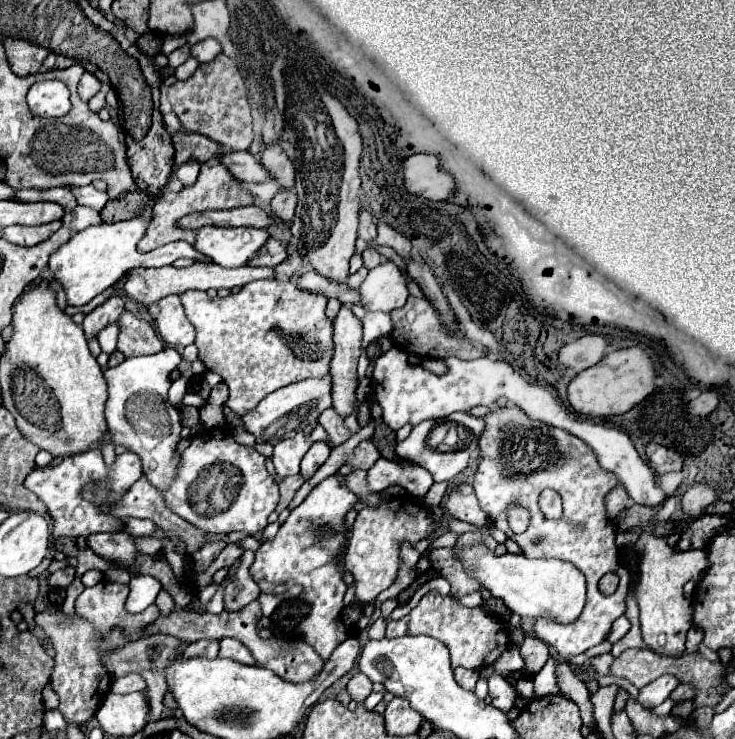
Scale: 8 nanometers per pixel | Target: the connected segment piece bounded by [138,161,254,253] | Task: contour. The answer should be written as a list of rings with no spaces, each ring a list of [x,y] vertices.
[[[210,161],[200,163],[200,175],[198,175],[198,181],[194,185],[188,185],[178,193],[164,191],[162,197],[156,199],[156,203],[152,207],[150,227],[144,235],[144,239],[138,243],[138,251],[148,253],[148,251],[154,251],[156,247],[168,245],[168,243],[178,241],[178,239],[188,241],[190,245],[194,245],[198,231],[178,227],[178,221],[182,217],[186,217],[190,213],[200,213],[200,211],[222,211],[222,209],[246,207],[246,205],[252,205],[252,203],[254,203],[254,197],[252,197],[250,189],[246,187],[246,183],[234,181],[234,177],[230,177],[230,173],[226,173],[224,165],[210,165]]]

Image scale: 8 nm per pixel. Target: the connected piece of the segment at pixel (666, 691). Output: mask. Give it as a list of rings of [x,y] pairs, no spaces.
[[[662,675],[662,677],[658,677],[656,681],[652,681],[650,685],[646,685],[646,687],[640,689],[638,701],[640,701],[644,707],[652,709],[652,707],[660,705],[662,701],[666,701],[666,699],[670,697],[670,693],[672,693],[678,685],[680,685],[680,681],[678,681],[674,675]]]

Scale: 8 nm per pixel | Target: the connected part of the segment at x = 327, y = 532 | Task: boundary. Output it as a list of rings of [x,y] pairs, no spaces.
[[[336,475],[324,479],[296,509],[290,511],[288,519],[280,525],[274,541],[260,545],[256,559],[250,565],[250,575],[258,583],[262,593],[282,595],[294,585],[302,587],[298,599],[310,605],[310,611],[296,625],[294,635],[312,645],[322,659],[328,659],[330,653],[348,637],[348,627],[342,621],[344,593],[348,585],[344,583],[344,567],[338,557],[342,555],[350,539],[346,513],[358,501],[360,497],[354,495],[348,485],[340,483]]]

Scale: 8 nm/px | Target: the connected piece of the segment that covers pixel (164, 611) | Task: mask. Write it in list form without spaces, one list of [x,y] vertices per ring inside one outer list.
[[[161,589],[155,604],[160,609],[161,615],[169,615],[176,607],[174,600],[164,589]]]

